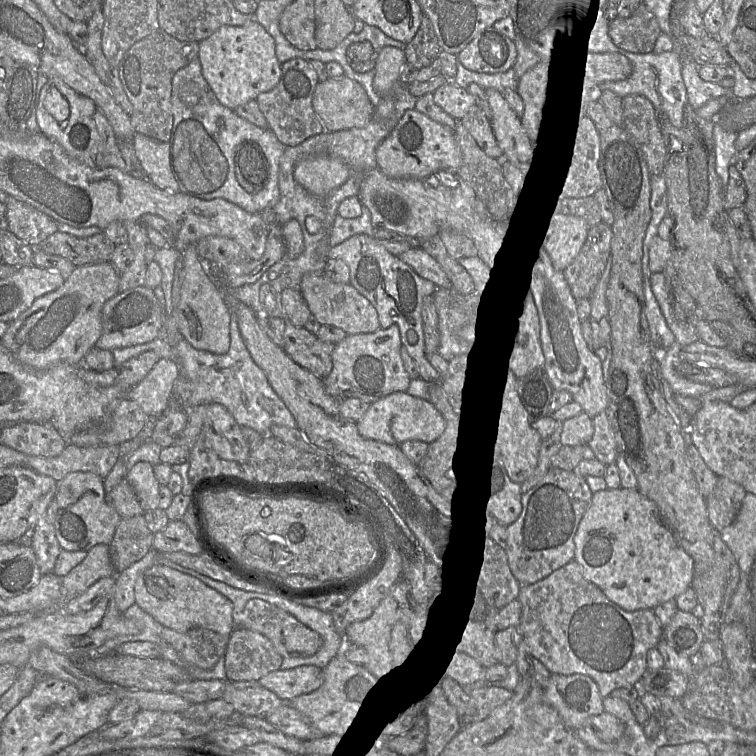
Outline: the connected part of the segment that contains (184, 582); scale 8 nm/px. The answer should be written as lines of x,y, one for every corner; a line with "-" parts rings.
163,564
147,568
136,580
135,603
164,627
178,632
205,628
223,635
234,630
233,604
201,580

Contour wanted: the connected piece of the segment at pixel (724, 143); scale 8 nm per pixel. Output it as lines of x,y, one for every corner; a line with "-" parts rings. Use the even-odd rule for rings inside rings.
718,123
714,124
715,169
724,187
729,181
729,167
737,153
735,141
738,133
727,131

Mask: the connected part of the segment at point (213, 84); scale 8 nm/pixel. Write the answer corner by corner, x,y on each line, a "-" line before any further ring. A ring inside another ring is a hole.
253,19
242,26
225,25
199,42
202,75
219,102
232,110
256,100
260,93
272,90
281,77
281,63
276,56
275,41
264,27

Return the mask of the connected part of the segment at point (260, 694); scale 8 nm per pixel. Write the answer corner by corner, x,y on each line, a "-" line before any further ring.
227,681
222,699
233,705
236,714
250,716
266,716
283,703
288,703
263,687
259,681

